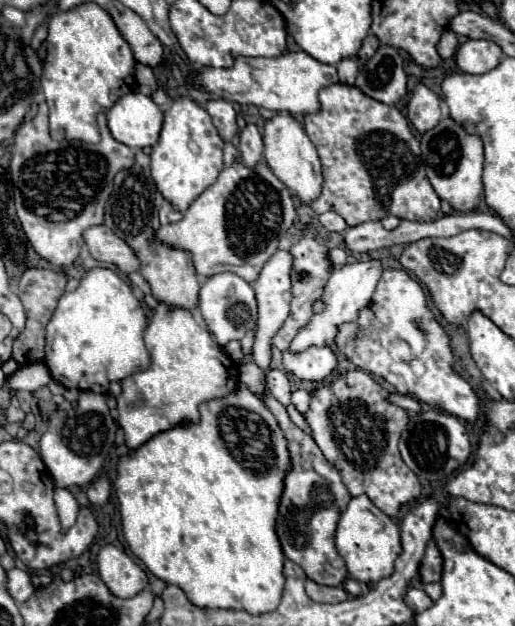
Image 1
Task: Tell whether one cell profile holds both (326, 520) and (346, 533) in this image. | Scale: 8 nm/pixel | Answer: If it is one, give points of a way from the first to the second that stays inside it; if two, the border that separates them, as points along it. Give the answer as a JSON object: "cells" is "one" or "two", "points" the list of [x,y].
{"cells":"two","points":[[349,577],[345,562],[337,551],[335,535],[339,519],[345,512],[352,497]]}

